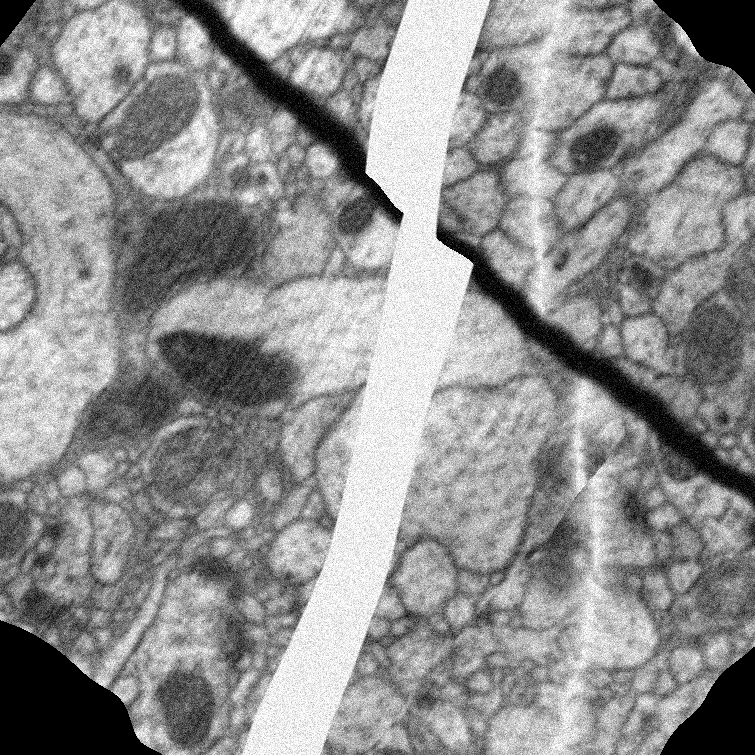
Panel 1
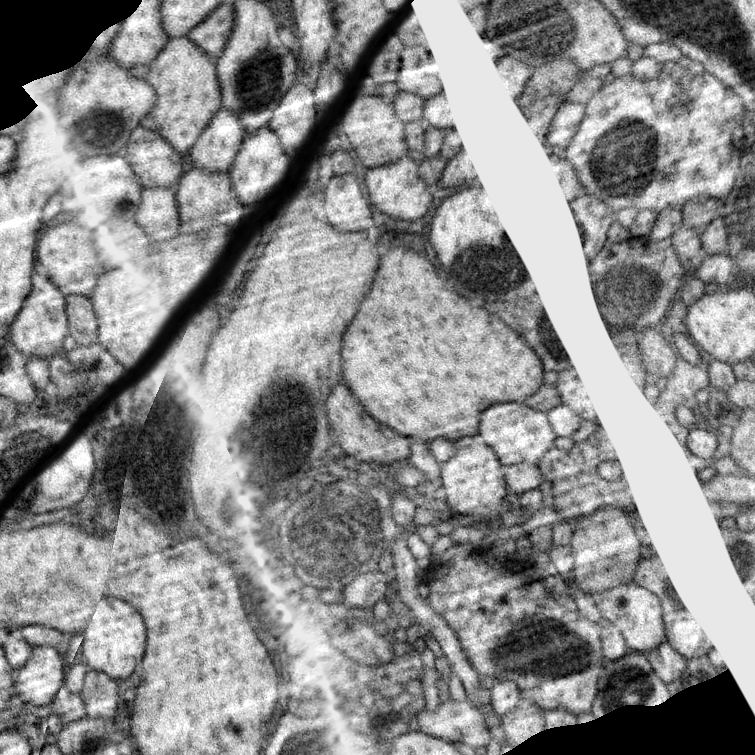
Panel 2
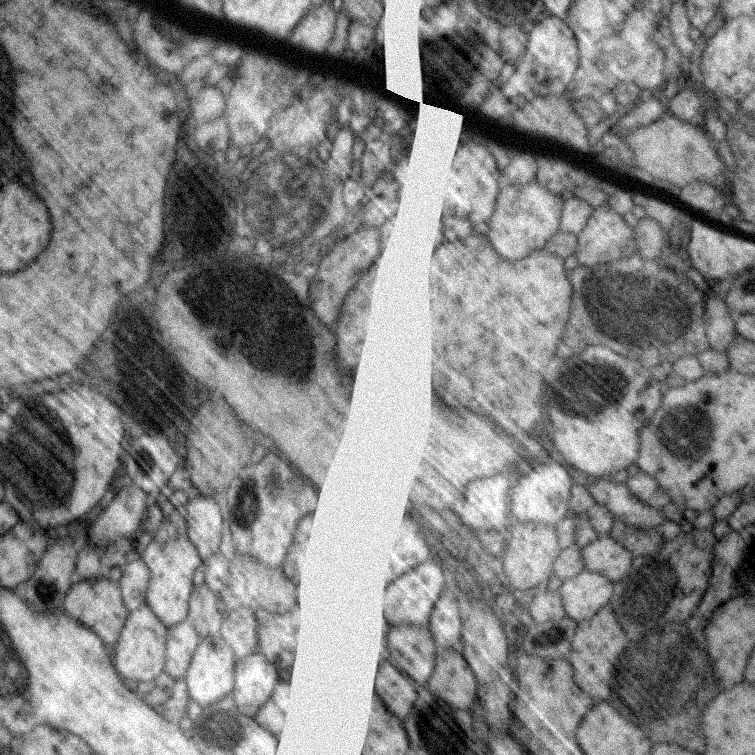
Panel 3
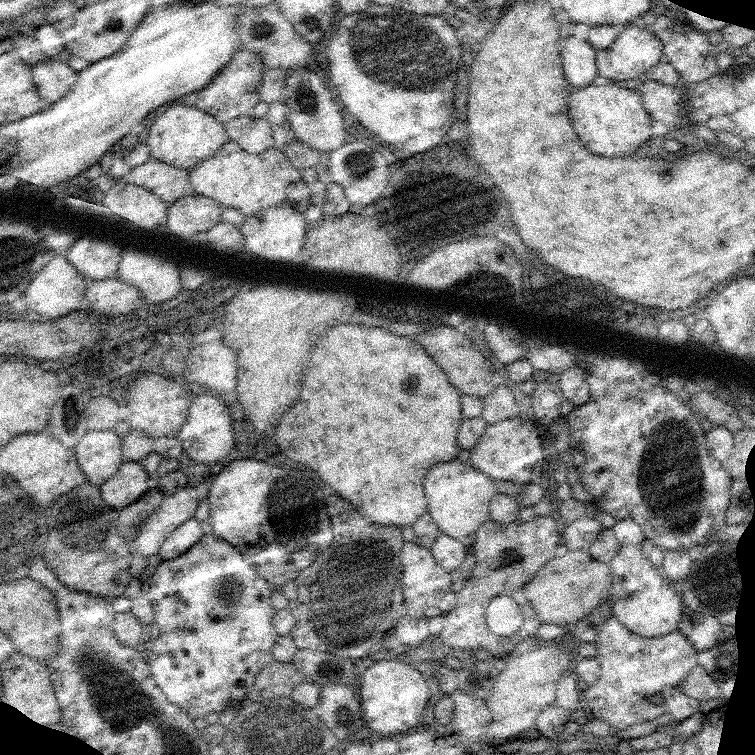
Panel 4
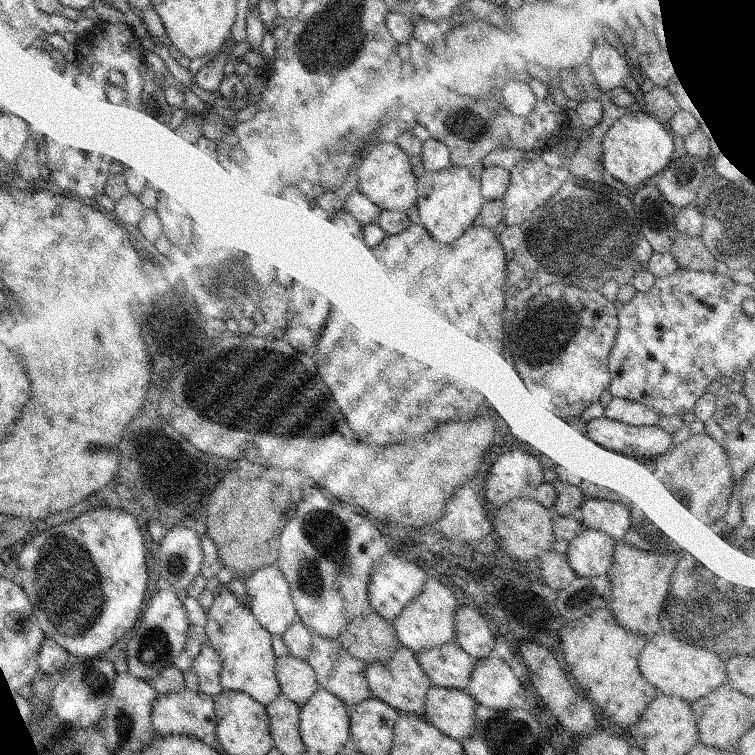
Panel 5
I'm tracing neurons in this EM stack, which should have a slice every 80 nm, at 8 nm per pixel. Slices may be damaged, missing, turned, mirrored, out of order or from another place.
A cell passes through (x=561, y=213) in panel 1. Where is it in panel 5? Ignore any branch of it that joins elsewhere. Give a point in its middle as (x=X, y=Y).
(x=494, y=683)

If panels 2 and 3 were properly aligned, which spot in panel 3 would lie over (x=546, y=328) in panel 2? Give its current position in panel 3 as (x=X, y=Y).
(x=598, y=313)

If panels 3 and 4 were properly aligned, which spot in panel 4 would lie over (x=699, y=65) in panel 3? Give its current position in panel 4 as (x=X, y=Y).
(x=589, y=750)

